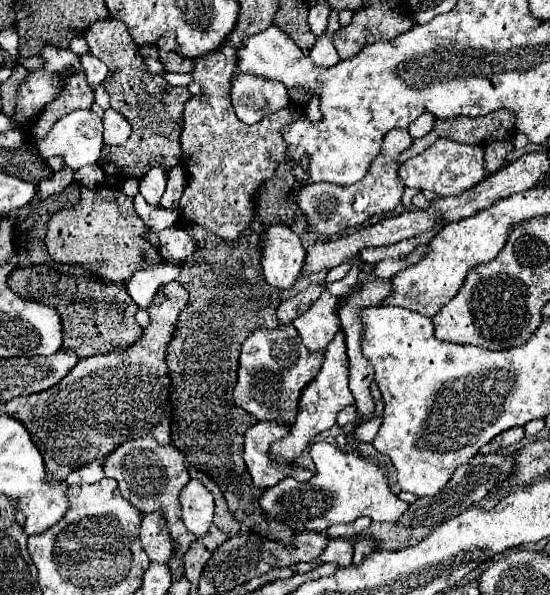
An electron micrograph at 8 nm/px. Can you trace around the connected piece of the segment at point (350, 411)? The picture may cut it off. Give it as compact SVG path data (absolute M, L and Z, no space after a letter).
M347 406L347 408L343 408L341 412L339 412L339 416L337 416L337 424L339 426L343 426L343 424L351 424L351 422L355 422L359 418L359 414L357 414L357 406Z

